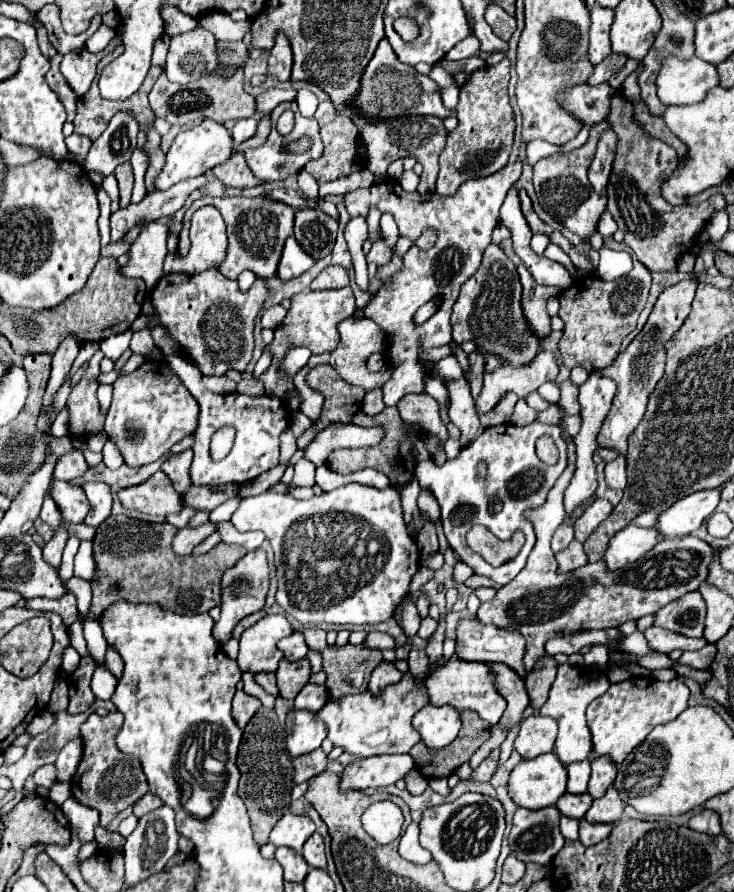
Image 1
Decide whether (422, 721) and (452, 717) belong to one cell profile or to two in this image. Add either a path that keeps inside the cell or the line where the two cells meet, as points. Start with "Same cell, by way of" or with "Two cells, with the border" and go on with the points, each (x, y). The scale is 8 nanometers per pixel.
Same cell, by way of (445, 724)

